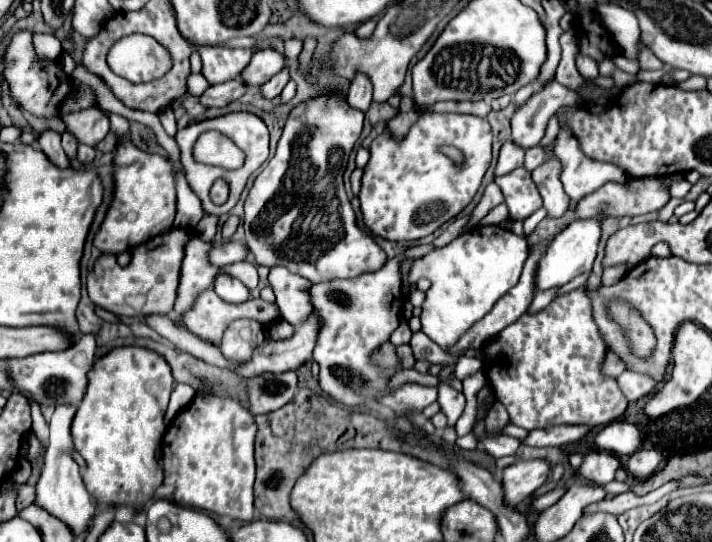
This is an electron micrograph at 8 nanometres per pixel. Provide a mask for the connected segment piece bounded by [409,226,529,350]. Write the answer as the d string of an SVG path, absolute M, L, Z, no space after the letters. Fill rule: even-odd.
M475 226L457 236L445 248L433 250L415 260L409 280L419 280L423 276L431 280L431 288L423 302L421 330L445 350L455 346L459 336L489 314L493 304L517 284L527 256L529 246L523 236L515 236L501 226Z

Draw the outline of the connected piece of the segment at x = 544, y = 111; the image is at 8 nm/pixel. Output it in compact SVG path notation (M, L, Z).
M551 80L547 86L537 90L511 118L511 138L521 148L533 148L545 136L545 128L549 118L561 106L582 106L585 100L561 86L559 82Z

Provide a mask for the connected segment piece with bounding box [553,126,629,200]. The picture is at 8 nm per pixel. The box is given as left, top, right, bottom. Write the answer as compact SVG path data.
M559 128L559 134L553 144L553 152L559 158L563 170L561 170L561 182L569 198L579 200L591 192L595 192L605 182L625 182L629 180L623 170L619 170L613 164L591 160L583 154L579 148L579 142L575 136L571 136L569 128Z

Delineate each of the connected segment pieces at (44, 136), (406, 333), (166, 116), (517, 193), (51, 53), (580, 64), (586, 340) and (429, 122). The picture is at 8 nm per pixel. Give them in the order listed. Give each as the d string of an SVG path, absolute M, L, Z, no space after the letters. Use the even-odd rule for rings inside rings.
M45 130L39 134L39 140L37 140L39 148L61 168L67 168L71 162L67 158L67 154L63 152L61 148L61 134L55 132L55 130Z
M401 322L399 328L391 334L391 344L393 344L393 346L401 346L401 344L409 344L409 340L411 340L409 324L407 324L407 322Z
M171 107L164 109L159 113L160 122L166 133L174 137L177 133L177 123Z
M505 176L495 182L505 194L505 204L509 206L511 220L525 220L541 206L541 196L535 184L521 184L521 180L509 180Z
M35 34L33 36L33 42L35 42L35 54L39 58L45 58L49 62L57 60L57 56L61 54L61 42L53 36L53 34Z
M577 54L575 62L577 62L577 70L579 70L579 74L581 74L583 78L591 80L591 78L597 78L597 76L599 76L599 72L597 72L597 62L595 62L595 60L591 60L591 58L583 56L583 54Z
M581 286L557 296L547 308L531 314L529 320L527 316L529 314L507 326L483 348L483 372L495 400L507 408L511 424L525 430L535 430L555 424L605 426L613 420L619 420L627 410L629 400L623 396L617 380L603 374L607 344L603 336L599 336L599 328L593 320L589 288Z
M423 114L403 138L395 138L389 130L383 130L371 144L371 158L365 166L363 174L363 190L359 192L361 212L367 228L395 242L411 242L419 240L427 234L433 234L441 224L455 218L475 196L481 186L481 180L491 164L491 128L485 118L469 116L469 114ZM441 146L457 146L463 156L463 168L457 168L443 152Z

